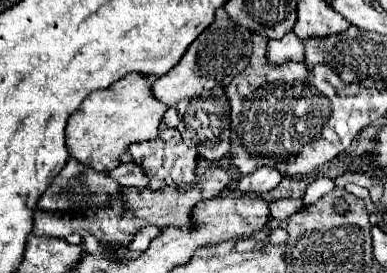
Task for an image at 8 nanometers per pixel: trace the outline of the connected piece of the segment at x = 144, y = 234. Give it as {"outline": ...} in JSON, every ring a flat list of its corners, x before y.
{"outline":[[140,229,134,235,134,241,128,245,128,249,132,251,146,251,150,247,150,241,160,233,160,229]]}

